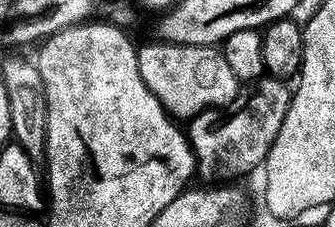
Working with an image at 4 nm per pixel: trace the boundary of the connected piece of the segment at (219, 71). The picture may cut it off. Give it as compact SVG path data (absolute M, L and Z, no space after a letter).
M154 42L138 48L138 69L146 87L158 97L172 118L190 121L203 111L235 103L241 94L241 84L218 48Z

